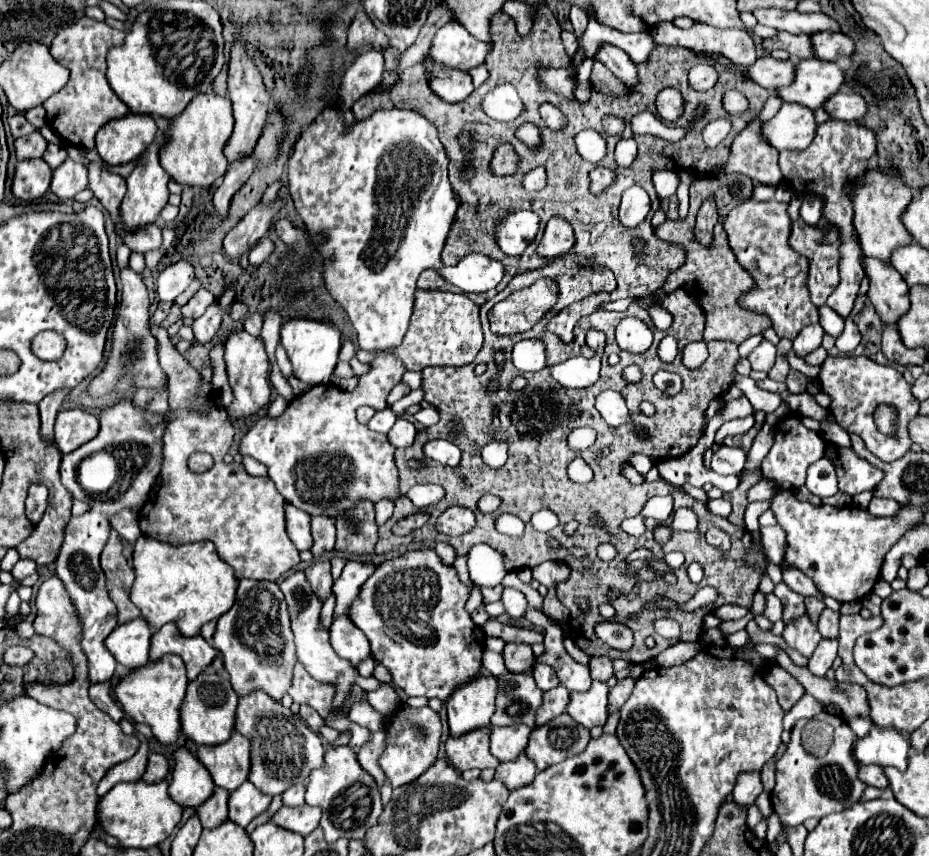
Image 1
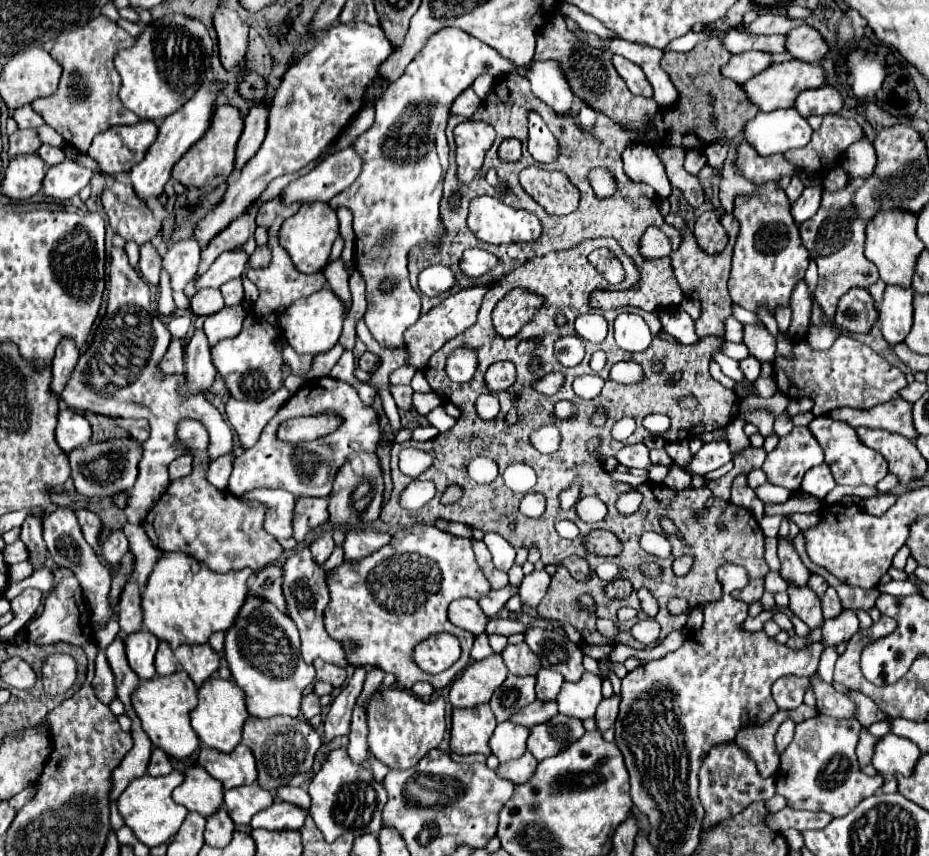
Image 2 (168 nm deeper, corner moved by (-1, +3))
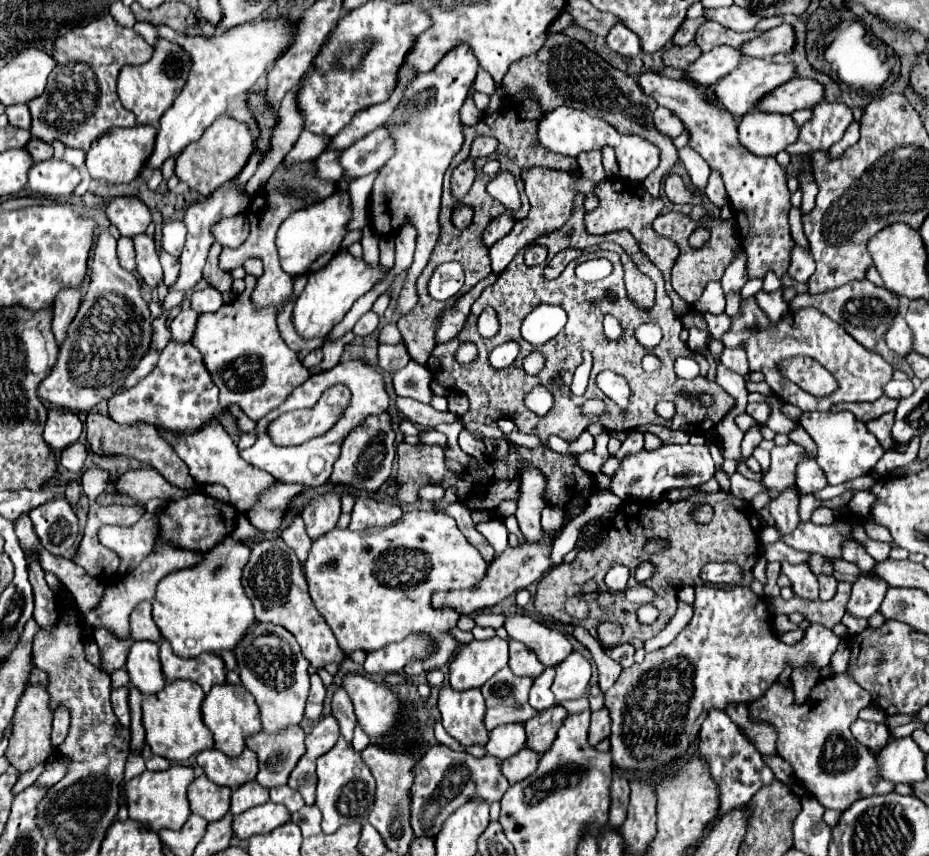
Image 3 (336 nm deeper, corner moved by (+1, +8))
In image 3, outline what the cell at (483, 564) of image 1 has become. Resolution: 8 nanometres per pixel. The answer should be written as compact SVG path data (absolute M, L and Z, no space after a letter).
M495 518L491 522L479 524L477 530L489 540L489 544L495 548L497 554L501 554L507 548L507 528L505 528L501 518Z

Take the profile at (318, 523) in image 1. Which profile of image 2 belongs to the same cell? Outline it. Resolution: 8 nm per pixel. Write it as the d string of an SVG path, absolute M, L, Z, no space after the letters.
M301 497L293 509L293 539L301 543L309 529L319 527L329 519L327 499L317 497Z

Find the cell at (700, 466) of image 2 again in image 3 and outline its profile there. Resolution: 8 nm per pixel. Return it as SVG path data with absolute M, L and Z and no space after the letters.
M707 434L707 442L703 446L669 444L669 446L661 446L659 450L653 450L653 452L643 450L635 456L625 456L621 468L611 478L611 492L623 500L627 500L627 498L631 500L631 496L643 498L643 500L657 500L661 494L665 494L673 488L701 486L715 474L715 466L713 466L711 452L709 452L709 440L711 440L711 434Z

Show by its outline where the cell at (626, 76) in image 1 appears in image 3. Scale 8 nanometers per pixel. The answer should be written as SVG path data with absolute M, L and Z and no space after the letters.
M655 72L639 74L637 84L641 86L641 90L647 96L655 98L659 106L665 106L665 108L673 110L681 118L681 122L685 124L685 130L691 134L689 146L695 148L713 170L721 172L731 208L735 212L737 230L739 230L739 238L741 238L741 248L747 254L747 276L749 276L749 280L765 278L767 272L775 272L777 278L783 278L787 274L789 266L791 266L791 248L795 246L795 242L791 238L791 230L789 230L789 210L791 210L789 196L791 196L791 192L787 190L785 170L777 164L777 160L773 156L755 156L755 154L747 152L747 148L743 148L741 142L739 142L739 132L737 132L737 124L735 124L733 116L727 110L711 106L705 100L705 90L703 88L697 88L693 84L687 84L687 82L679 82L679 80L669 80L665 76L655 74Z

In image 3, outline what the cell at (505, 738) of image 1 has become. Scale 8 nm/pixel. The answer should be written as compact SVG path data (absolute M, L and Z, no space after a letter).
M503 724L503 726L497 726L489 734L489 742L485 748L497 760L505 760L505 758L517 754L523 746L525 746L523 724Z

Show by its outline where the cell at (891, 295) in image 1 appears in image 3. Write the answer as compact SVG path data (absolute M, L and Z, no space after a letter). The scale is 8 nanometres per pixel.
M897 314L893 318L891 328L885 334L885 340L887 340L889 348L899 356L905 356L907 352L911 352L911 330L907 328L907 322L903 320L901 314Z

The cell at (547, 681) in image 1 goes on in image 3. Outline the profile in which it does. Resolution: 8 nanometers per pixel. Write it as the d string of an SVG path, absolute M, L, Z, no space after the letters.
M547 668L541 676L535 678L533 686L531 686L531 692L529 692L529 704L535 708L535 710L545 710L545 708L551 708L555 704L555 698L553 698L553 692L551 692L551 684L553 684L553 678L555 678L555 670L553 668Z

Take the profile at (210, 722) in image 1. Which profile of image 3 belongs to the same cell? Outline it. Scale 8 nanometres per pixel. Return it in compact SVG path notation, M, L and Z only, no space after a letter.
M215 684L211 692L205 696L201 706L203 722L213 732L215 748L227 756L239 756L239 752L245 748L245 738L259 732L259 708L251 696L249 690L245 690L241 684Z

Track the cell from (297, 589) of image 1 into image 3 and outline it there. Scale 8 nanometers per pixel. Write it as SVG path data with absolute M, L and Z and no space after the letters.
M297 516L297 518L293 520L293 524L281 532L281 538L283 538L285 544L297 554L299 564L305 566L307 554L309 554L309 550L311 550L311 540L309 540L309 536L307 536L307 532L305 532L305 526L303 526L301 516Z

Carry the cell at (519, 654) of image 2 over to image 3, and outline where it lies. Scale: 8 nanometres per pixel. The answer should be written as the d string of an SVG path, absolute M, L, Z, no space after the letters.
M509 640L509 668L517 676L537 678L545 668L539 664L537 656L517 640Z

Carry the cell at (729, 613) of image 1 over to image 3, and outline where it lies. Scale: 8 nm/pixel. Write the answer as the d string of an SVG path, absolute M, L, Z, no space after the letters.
M697 586L693 608L695 614L691 622L669 646L645 654L641 664L623 670L613 688L605 692L605 706L609 708L613 722L609 736L611 754L615 766L621 770L655 772L675 760L691 756L695 722L703 722L705 716L709 716L709 710L725 710L729 704L749 704L753 698L761 698L787 664L791 664L793 670L829 666L831 654L839 644L839 638L819 624L811 624L805 629L802 640L794 645L781 642L771 628L767 602L755 596L749 586L735 586L733 590Z

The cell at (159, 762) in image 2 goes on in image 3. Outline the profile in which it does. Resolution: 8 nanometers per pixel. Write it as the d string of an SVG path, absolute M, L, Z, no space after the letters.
M145 744L145 748L143 748L143 760L145 760L145 764L147 764L147 770L167 770L167 768L171 766L171 762L167 762L165 758L153 754L147 744Z

